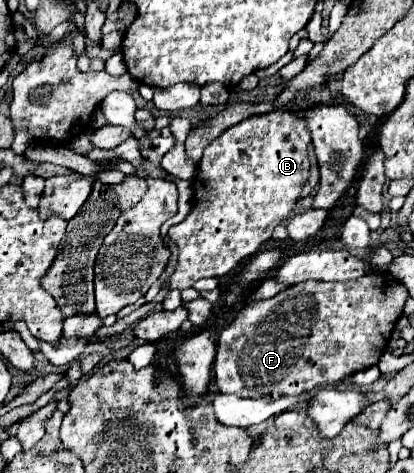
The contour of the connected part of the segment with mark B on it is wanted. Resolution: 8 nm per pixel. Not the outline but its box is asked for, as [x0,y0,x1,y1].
[168,110,310,290]

